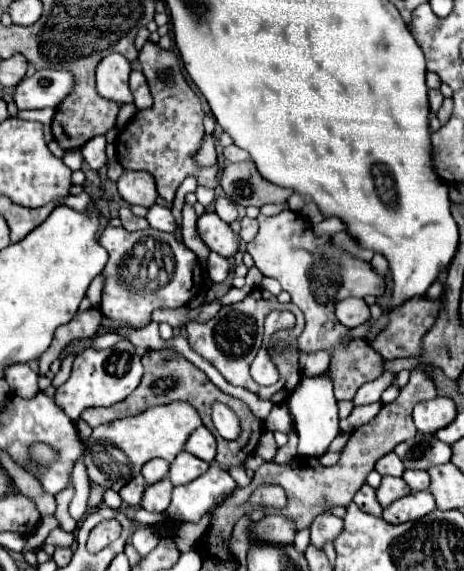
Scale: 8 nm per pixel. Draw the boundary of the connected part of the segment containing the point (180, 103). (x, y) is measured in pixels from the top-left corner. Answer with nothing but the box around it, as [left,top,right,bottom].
[116,42,220,202]

